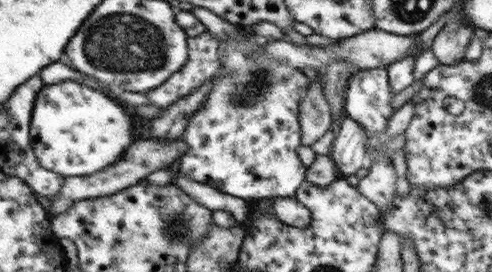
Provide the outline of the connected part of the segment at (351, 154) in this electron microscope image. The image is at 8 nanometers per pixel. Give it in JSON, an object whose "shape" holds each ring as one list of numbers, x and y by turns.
{"shape":[[343,116,335,130,329,156,338,168,339,177,347,177,367,165,368,132,347,116]]}

